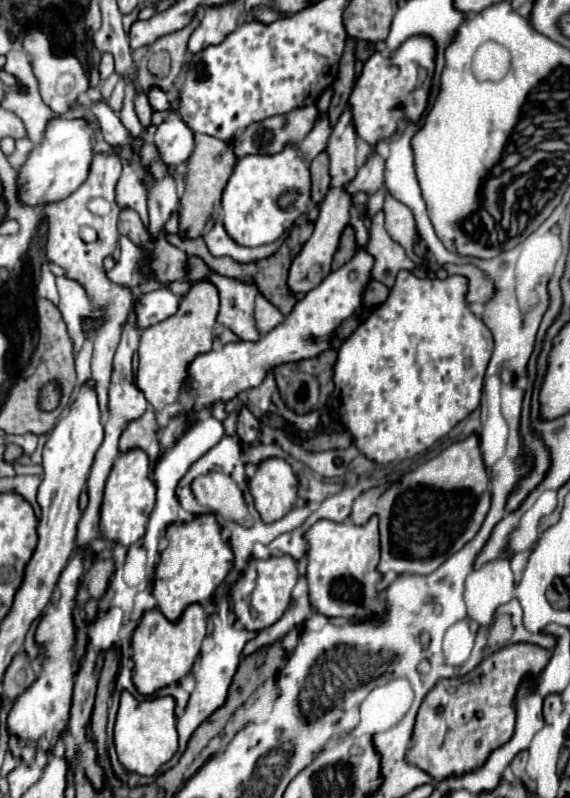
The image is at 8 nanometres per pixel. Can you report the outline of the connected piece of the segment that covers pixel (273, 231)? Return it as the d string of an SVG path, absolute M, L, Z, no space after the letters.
M285 148L273 156L239 158L223 190L223 226L241 246L263 246L275 242L307 210L309 192L309 170L293 148Z

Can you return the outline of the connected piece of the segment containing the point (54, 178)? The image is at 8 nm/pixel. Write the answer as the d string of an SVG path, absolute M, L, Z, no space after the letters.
M53 120L49 122L49 130L45 130L43 142L31 150L27 162L21 166L17 184L17 198L25 206L45 206L65 200L73 194L81 182L87 178L89 162L93 158L91 150L93 142L93 124L87 120Z

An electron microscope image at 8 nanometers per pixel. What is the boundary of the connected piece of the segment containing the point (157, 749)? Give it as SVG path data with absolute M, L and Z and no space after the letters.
M123 690L113 730L113 742L117 758L127 772L153 776L165 762L173 758L173 754L177 752L177 730L175 730L173 710L175 710L175 700L171 696L137 702L127 690Z

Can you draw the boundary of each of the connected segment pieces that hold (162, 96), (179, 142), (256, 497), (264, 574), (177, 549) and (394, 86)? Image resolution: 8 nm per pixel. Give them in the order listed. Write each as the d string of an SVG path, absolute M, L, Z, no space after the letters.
M153 88L153 90L149 92L149 104L151 104L151 108L157 110L157 112L167 112L169 106L171 106L169 100L167 100L167 94L161 92L161 90L157 90L157 88Z
M171 110L169 118L155 132L155 144L161 150L163 162L171 168L177 168L193 150L193 132Z
M283 458L261 460L255 474L247 478L247 486L255 510L267 524L283 518L297 498L297 478Z
M271 556L267 560L251 558L241 578L231 586L229 600L233 614L249 632L259 632L281 618L291 602L291 590L297 584L297 562L289 556Z
M201 514L183 524L169 524L165 540L167 548L161 552L159 564L155 566L151 592L163 616L171 622L177 622L177 618L189 604L203 602L213 596L215 588L233 568L233 552L229 544L221 540L221 528L215 520L215 514Z
M425 36L409 38L389 58L383 56L381 52L371 54L371 58L363 64L363 70L357 76L349 96L355 134L361 140L375 146L381 138L389 138L395 134L399 120L417 122L421 118L427 106L427 94L435 68L433 58L435 58L433 40Z

